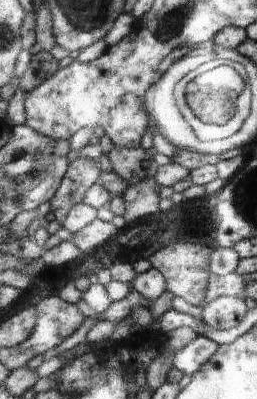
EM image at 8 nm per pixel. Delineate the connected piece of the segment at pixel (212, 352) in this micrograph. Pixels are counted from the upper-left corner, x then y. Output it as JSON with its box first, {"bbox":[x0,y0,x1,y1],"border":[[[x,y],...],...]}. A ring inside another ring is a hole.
{"bbox":[174,335,220,377],"border":[[[200,335],[174,355],[174,366],[194,377],[208,361],[217,355],[220,347],[215,341]]]}

